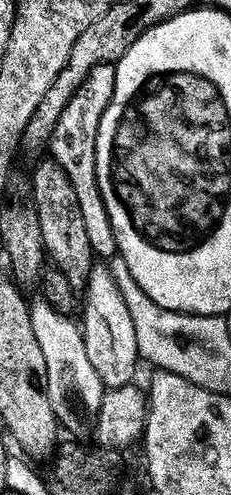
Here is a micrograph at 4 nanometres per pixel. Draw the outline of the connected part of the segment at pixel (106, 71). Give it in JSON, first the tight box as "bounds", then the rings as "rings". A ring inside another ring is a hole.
{"bounds":[50,63,118,259],"rings":[[[109,63],[94,67],[94,71],[90,71],[90,75],[82,83],[80,90],[70,99],[70,103],[66,103],[66,111],[58,119],[50,138],[51,160],[57,161],[66,171],[66,175],[74,187],[74,195],[78,195],[82,219],[86,223],[86,235],[90,235],[93,254],[100,259],[111,259],[118,253],[114,227],[106,215],[106,203],[102,199],[96,178],[98,127],[102,123],[102,115],[114,95],[115,78],[115,64]]]}

